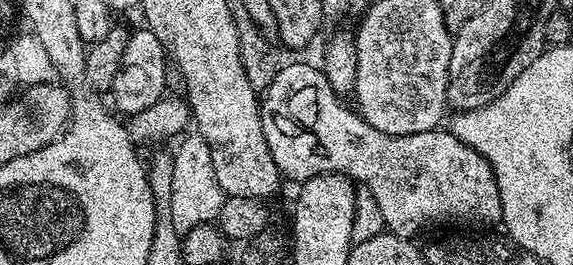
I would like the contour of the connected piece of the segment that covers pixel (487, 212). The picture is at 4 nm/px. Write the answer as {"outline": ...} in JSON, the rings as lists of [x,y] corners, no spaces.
{"outline":[[[290,61],[286,64],[270,86],[264,90],[263,97],[260,99],[261,119],[263,120],[263,136],[267,140],[267,148],[271,148],[271,156],[277,165],[278,175],[294,178],[297,184],[306,182],[308,178],[314,178],[320,174],[343,174],[346,178],[354,183],[363,185],[369,189],[371,197],[377,201],[377,210],[381,213],[381,218],[385,221],[384,229],[391,234],[398,234],[401,238],[410,240],[416,239],[420,230],[428,228],[432,222],[470,222],[473,226],[493,226],[501,222],[501,201],[499,200],[499,184],[495,180],[495,172],[491,168],[491,164],[479,152],[470,150],[468,146],[463,145],[460,138],[457,138],[448,129],[438,128],[428,130],[427,132],[419,132],[418,134],[408,134],[407,136],[395,136],[394,134],[384,134],[379,132],[371,124],[367,124],[360,113],[352,112],[345,106],[341,106],[342,99],[331,88],[331,84],[327,80],[324,69],[308,66],[305,62]]]}

